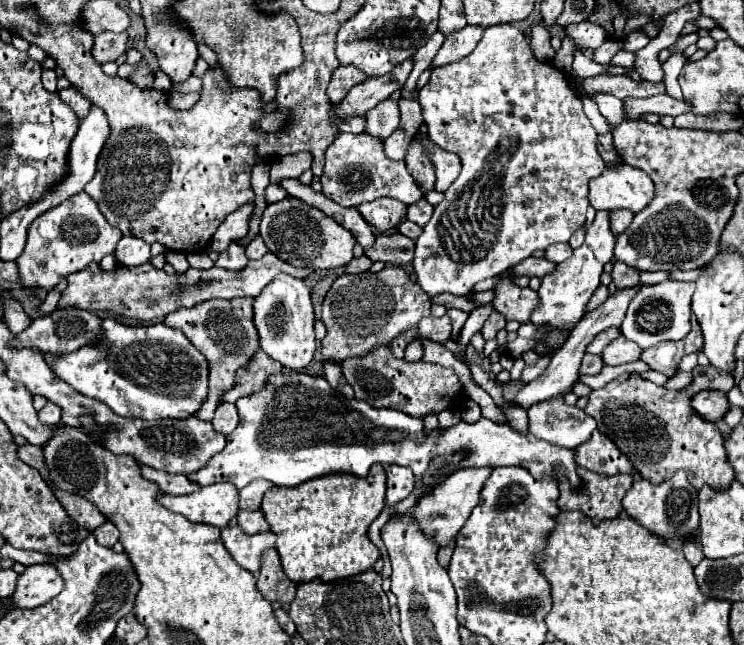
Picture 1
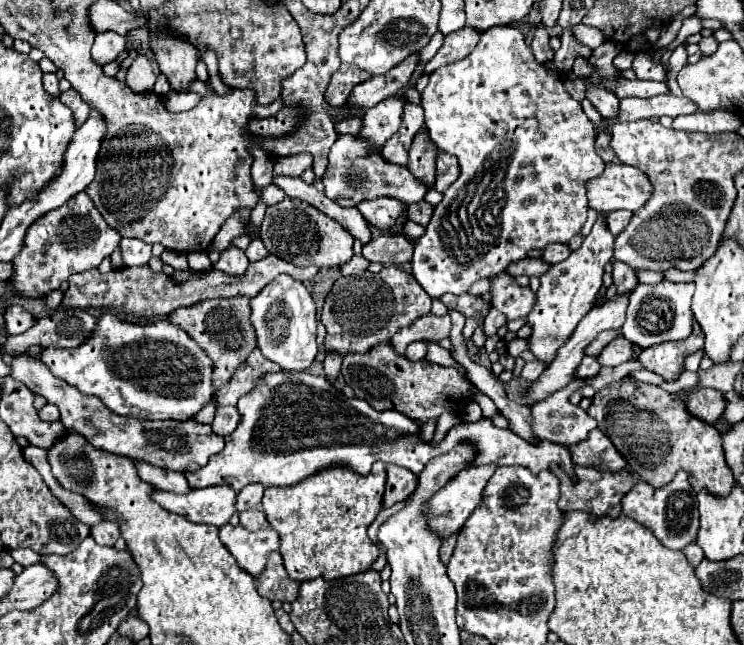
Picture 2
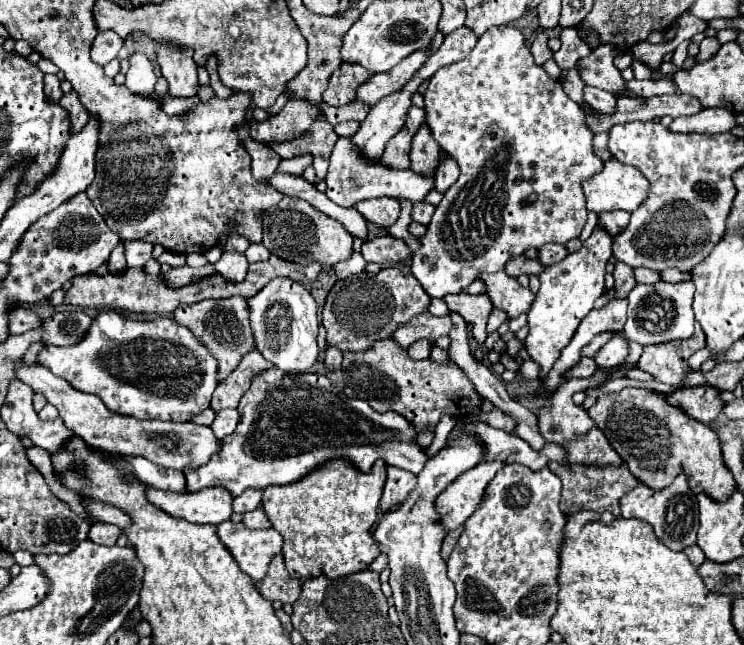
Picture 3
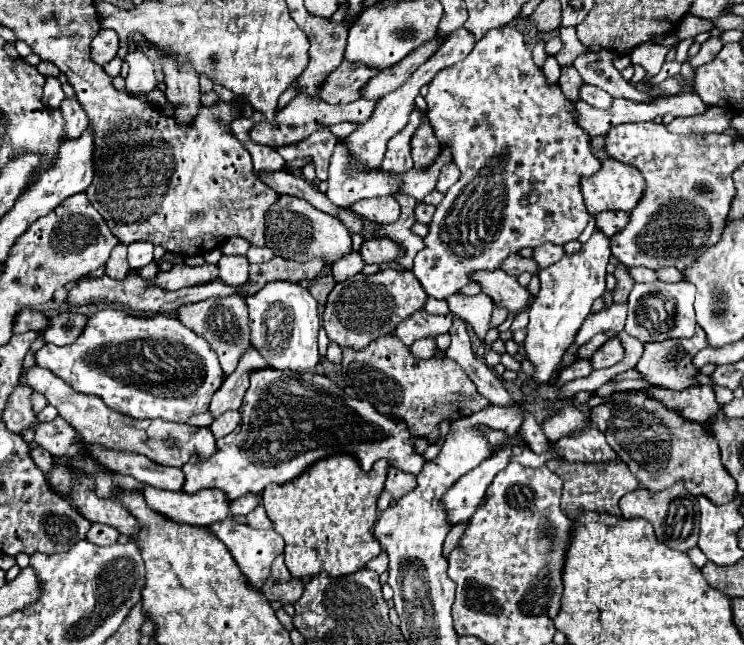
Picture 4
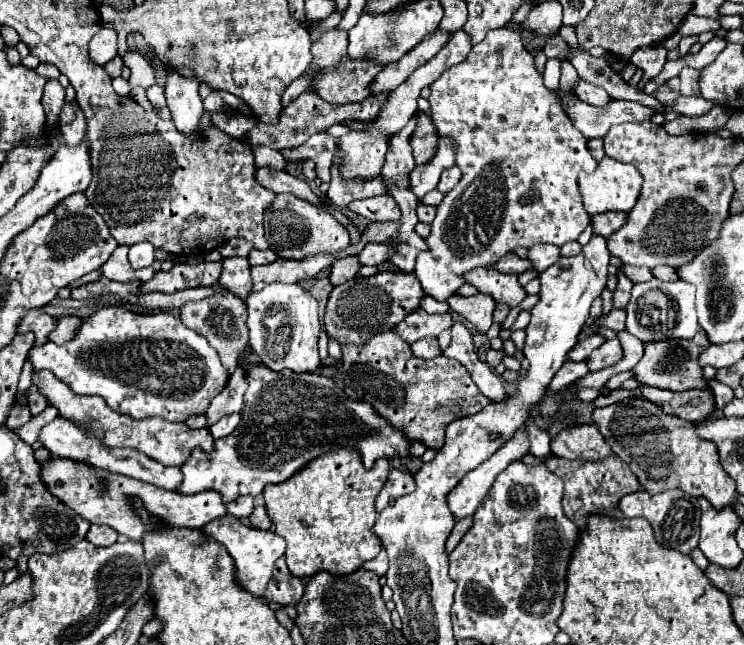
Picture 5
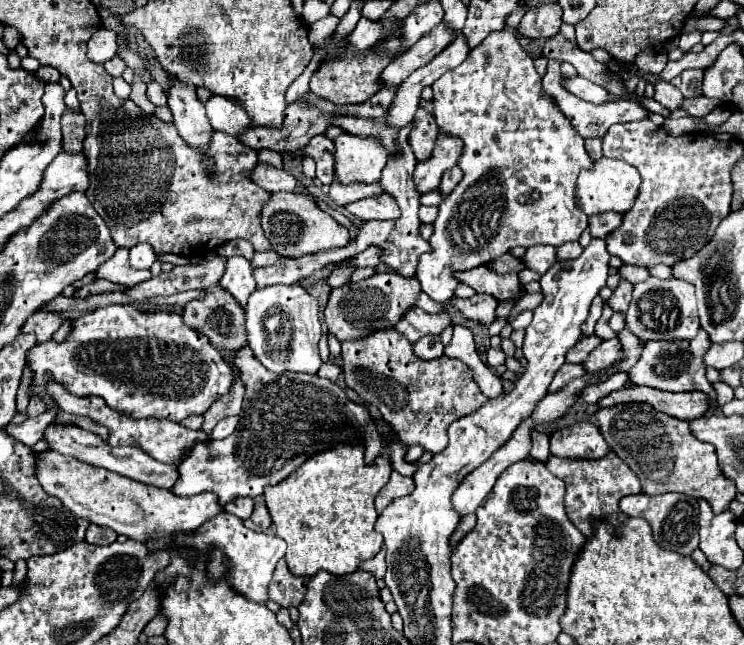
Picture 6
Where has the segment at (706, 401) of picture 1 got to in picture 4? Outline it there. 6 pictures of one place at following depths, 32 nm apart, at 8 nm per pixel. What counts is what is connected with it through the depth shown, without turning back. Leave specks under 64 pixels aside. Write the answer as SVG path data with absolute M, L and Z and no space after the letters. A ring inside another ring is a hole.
M690 386L678 392L650 388L648 394L664 402L668 408L678 410L684 418L700 424L710 422L720 410L720 404L716 400L716 392L712 386Z

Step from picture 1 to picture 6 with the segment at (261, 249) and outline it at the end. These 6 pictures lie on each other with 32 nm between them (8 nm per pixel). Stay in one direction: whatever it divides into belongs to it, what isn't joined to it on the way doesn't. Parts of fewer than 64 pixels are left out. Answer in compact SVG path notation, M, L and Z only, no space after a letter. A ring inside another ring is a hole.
M268 250L268 252L262 252L262 254L258 254L258 252L254 252L254 258L252 258L252 266L256 268L256 266L272 266L278 258L282 258L280 254L276 254L274 250Z

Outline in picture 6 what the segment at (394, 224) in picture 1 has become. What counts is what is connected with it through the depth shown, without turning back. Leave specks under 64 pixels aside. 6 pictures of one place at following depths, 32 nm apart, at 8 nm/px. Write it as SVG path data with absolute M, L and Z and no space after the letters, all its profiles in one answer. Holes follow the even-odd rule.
M378 194L372 198L364 198L346 206L348 212L356 214L362 220L396 220L400 216L400 208L390 194Z

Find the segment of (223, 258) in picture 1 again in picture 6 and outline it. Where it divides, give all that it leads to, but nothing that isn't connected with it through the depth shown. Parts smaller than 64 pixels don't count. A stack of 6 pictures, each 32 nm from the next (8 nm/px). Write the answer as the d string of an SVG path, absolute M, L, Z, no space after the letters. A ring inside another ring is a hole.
M242 256L228 258L224 276L220 278L220 286L226 288L242 306L246 306L248 296L256 290L256 282L252 278L250 262Z

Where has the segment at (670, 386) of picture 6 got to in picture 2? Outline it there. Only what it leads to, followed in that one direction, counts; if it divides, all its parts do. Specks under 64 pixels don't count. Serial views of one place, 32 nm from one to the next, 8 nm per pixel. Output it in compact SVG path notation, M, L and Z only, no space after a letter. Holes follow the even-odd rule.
M694 322L694 330L690 338L678 342L662 342L658 346L646 348L640 352L638 360L644 364L646 370L660 374L664 380L676 380L682 372L682 362L688 354L704 348L704 334L700 326Z

